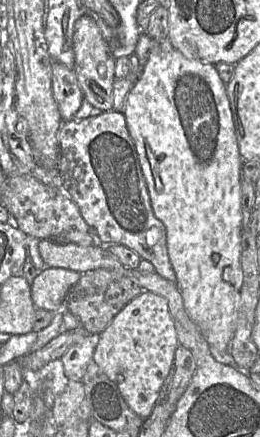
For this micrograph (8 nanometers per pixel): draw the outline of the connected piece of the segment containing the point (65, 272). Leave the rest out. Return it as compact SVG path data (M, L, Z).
M46 268L34 279L31 296L35 307L56 312L64 308L66 296L82 273L65 268Z

